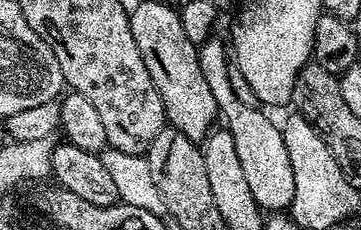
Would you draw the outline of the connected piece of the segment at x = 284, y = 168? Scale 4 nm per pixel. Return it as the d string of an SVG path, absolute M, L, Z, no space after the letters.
M211 37L199 46L200 69L207 79L208 89L212 97L216 98L217 107L221 113L225 128L232 133L236 144L236 153L239 154L240 165L243 168L244 181L256 198L259 208L266 213L280 213L287 210L294 199L296 179L294 163L290 161L282 130L264 113L259 106L244 105L238 95L232 90L232 81L228 76L228 63L230 55L228 47L217 39Z

